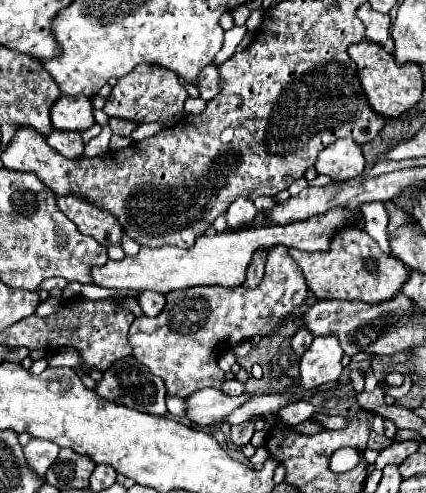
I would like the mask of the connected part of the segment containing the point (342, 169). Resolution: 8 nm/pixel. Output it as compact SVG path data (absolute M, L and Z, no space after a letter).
M343 138L319 154L315 168L319 174L329 176L333 182L345 182L349 178L361 176L365 170L365 158L361 148L351 138Z

